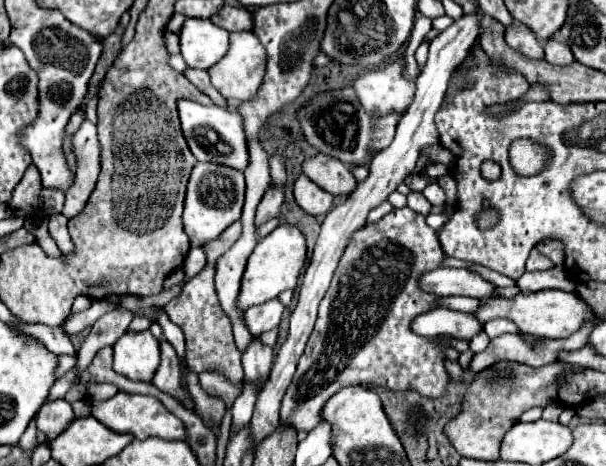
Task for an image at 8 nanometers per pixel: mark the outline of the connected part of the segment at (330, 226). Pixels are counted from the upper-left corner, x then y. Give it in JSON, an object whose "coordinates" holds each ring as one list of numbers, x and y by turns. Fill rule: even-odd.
{"coordinates":[[463,16,461,20,455,20,443,34,439,34,431,46,429,46,429,60,421,72,421,76,417,78,417,92,415,92,415,100,411,104,411,108,407,108,405,116,399,120,397,124,397,134,393,138,393,142,381,150,369,164,369,176,357,184,357,190,341,204,337,204,335,208,331,208,325,214,325,220,321,224,321,234,317,238,311,262,305,270,303,276,303,284,301,284,301,292,299,292,299,302,297,308,291,312,291,328,289,328,289,336,285,340,285,344,281,346,277,360,271,368,271,376,269,382,265,384,265,388,261,390,261,394,257,396,255,402,255,410,253,410,253,418,249,422,251,428,251,440,253,440,253,450,257,450,259,442,265,440,267,436,271,436,277,426,279,426,279,408,281,408,281,400,283,394,287,390,287,384,291,384,291,376,295,372,297,360,303,354,303,348,307,344,307,338,313,330,315,318,317,318,317,306,321,302,321,298,325,296,329,282,333,278,333,272,343,256,343,250,347,248,347,244,351,242,351,236,361,230,367,222,367,214,377,208,381,202,385,202,389,198,391,192,397,190,397,186,405,180,405,176,409,176,415,170,417,158,419,158,419,150,431,144,439,142,439,134,433,122,435,112,439,110,447,84,449,84,449,76,453,74,453,70,467,58,467,52,473,44,473,32,477,28,477,22,473,16]]}

